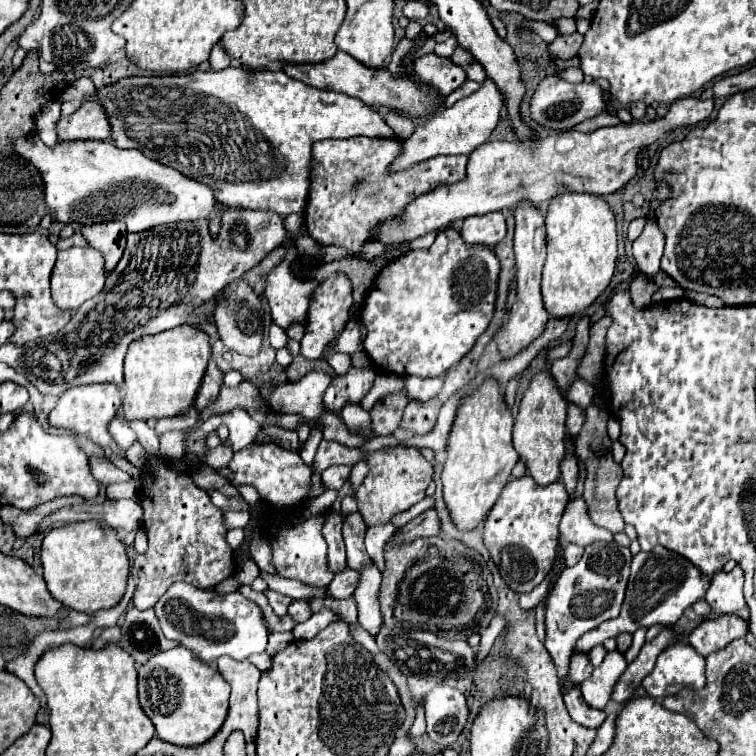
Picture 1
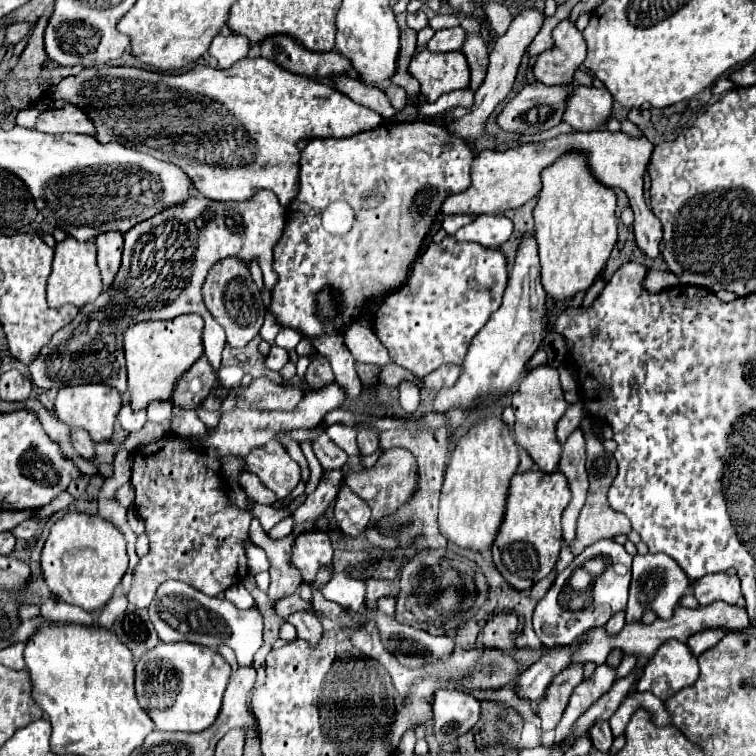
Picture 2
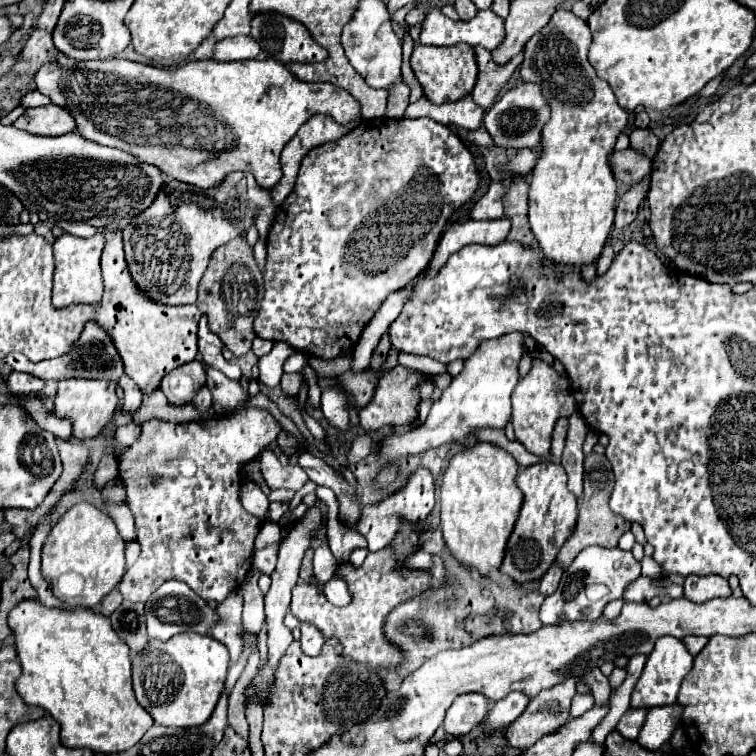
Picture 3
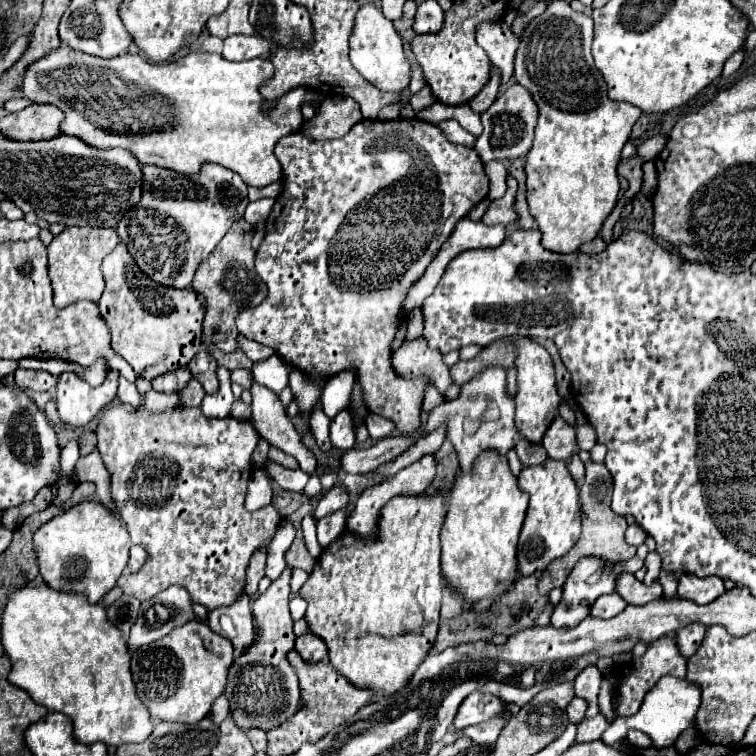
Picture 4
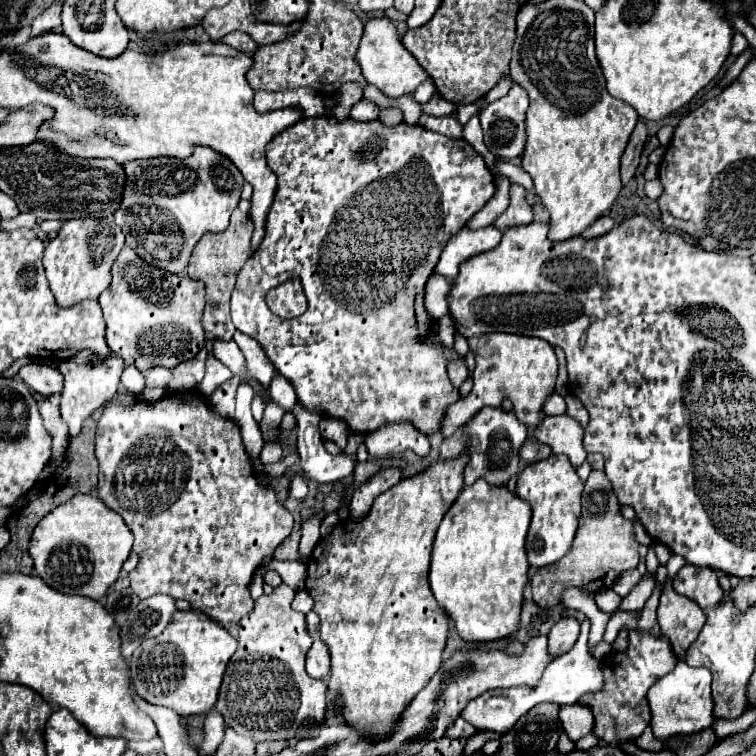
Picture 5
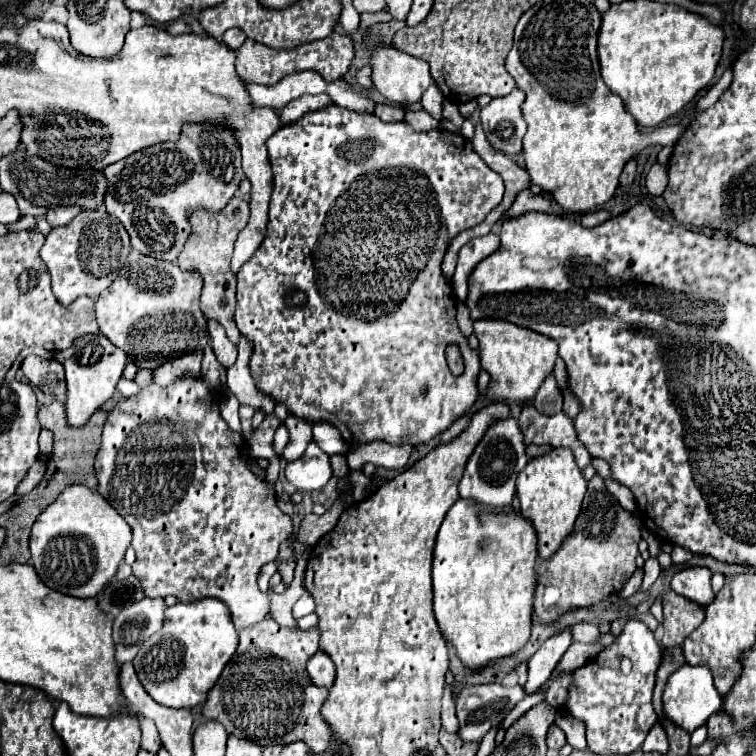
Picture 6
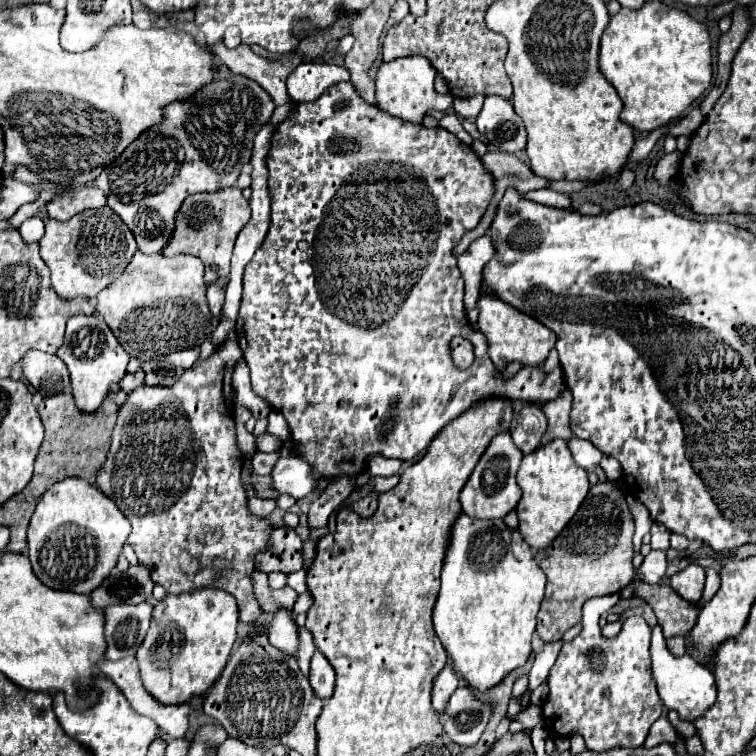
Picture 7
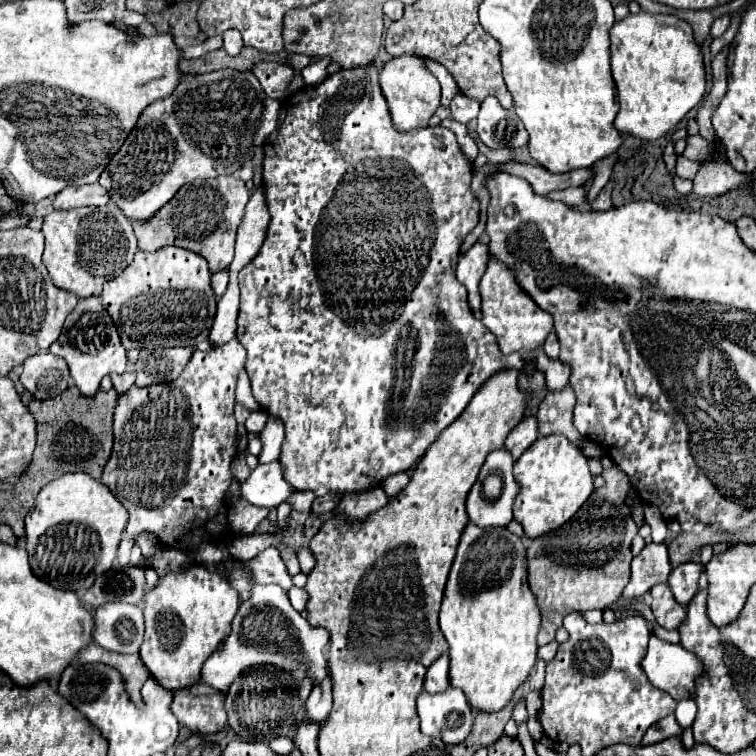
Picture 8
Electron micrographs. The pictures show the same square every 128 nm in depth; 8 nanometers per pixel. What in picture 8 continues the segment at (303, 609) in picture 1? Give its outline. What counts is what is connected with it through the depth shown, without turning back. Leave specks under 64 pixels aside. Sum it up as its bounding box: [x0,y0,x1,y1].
[306,674,332,724]

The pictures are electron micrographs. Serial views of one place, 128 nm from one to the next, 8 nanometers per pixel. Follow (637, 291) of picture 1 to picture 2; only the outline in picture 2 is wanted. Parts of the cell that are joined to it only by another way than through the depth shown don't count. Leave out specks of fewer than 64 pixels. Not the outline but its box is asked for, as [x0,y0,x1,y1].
[642,270,678,294]

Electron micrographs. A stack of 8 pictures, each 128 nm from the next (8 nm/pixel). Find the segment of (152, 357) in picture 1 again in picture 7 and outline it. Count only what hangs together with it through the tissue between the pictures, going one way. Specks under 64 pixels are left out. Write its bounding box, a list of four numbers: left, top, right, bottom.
[96,252,214,362]

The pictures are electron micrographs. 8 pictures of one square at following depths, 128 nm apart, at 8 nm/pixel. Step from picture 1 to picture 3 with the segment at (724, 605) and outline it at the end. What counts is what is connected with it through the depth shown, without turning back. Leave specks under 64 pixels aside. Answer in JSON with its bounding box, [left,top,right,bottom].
[684,576,732,604]

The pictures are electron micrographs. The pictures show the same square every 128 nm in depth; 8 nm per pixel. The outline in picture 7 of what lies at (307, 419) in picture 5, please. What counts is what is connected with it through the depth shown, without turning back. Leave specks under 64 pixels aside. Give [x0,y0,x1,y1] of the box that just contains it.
[272,456,318,500]

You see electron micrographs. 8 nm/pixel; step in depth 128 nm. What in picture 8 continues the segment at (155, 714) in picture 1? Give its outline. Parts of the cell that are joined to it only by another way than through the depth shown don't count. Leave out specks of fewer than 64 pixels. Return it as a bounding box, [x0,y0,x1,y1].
[140,566,240,692]

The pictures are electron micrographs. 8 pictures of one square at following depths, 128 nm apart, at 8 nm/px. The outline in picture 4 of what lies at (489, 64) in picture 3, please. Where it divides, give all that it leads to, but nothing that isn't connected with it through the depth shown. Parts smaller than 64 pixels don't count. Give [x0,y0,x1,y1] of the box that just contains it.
[470,66,502,112]

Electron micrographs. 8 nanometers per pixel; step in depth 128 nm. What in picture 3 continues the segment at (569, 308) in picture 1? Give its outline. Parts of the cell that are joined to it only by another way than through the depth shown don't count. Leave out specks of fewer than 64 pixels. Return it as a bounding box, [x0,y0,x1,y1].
[520,10,628,280]

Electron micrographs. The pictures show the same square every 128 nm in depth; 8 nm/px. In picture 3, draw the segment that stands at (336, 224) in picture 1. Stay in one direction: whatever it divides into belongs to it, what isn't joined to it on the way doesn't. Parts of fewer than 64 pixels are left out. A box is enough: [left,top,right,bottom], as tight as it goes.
[254,118,480,358]

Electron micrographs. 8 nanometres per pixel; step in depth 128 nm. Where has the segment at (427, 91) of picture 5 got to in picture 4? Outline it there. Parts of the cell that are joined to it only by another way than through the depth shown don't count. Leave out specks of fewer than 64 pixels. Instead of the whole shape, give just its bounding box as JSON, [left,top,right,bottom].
[404,42,426,94]

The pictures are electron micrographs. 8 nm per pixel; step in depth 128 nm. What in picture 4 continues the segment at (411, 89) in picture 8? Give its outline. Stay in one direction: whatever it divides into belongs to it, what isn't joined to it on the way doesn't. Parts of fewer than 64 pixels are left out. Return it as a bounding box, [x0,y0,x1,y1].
[350,4,410,92]

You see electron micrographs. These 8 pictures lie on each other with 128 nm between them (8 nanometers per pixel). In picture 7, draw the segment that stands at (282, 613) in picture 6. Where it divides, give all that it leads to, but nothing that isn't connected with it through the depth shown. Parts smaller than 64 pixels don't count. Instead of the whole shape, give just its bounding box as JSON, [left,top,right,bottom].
[252,570,316,676]

